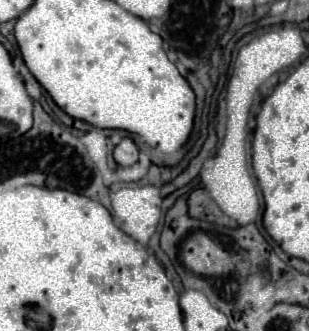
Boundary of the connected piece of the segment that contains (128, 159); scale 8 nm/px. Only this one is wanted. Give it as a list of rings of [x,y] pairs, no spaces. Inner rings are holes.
[[[130,136],[122,138],[122,142],[114,148],[114,160],[120,166],[132,166],[138,162],[138,146],[134,144],[134,140]]]

